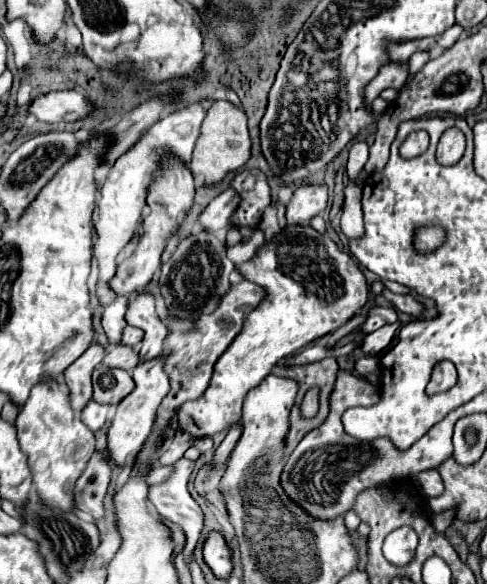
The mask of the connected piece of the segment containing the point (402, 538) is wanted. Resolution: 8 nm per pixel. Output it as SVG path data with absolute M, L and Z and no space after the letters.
M403 526L385 538L382 552L391 564L405 566L414 558L417 545L415 531L409 526Z

